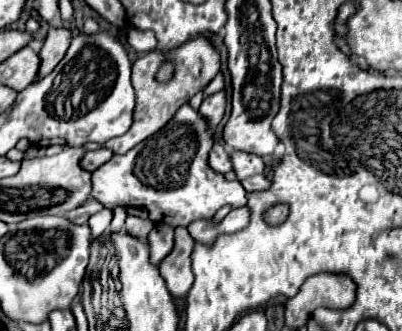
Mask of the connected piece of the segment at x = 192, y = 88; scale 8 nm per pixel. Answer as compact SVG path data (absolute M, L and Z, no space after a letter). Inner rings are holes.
M196 38L190 44L182 44L180 48L172 50L168 54L166 52L148 52L148 54L144 54L142 58L138 58L132 64L132 86L136 90L134 124L130 126L130 130L124 136L108 140L104 144L104 148L110 148L116 154L126 154L136 144L140 144L142 140L150 138L158 130L162 130L166 126L166 122L170 122L170 118L174 118L178 108L188 104L188 100L194 94L204 90L208 86L208 82L218 72L220 72L220 56L218 56L216 48L206 38ZM164 62L170 62L174 66L174 76L168 82L158 82L156 72L160 70L160 66Z

